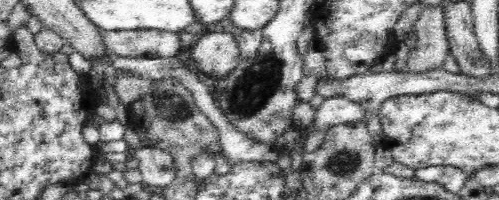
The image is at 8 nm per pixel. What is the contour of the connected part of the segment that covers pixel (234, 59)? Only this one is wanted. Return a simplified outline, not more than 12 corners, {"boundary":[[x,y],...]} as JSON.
{"boundary":[[222,29],[191,46],[197,69],[218,80],[235,69],[237,37]]}

